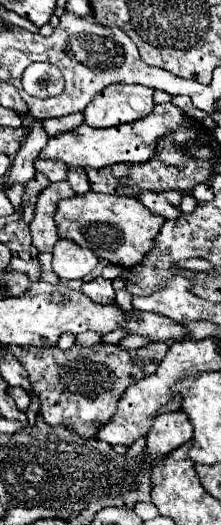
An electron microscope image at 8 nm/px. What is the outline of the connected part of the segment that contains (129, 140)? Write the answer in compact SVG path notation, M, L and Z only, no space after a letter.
M167 102L163 105L155 105L155 113L151 113L151 117L145 117L143 121L135 121L131 125L121 125L115 129L93 129L83 123L69 133L59 133L49 137L39 157L61 159L69 167L91 167L91 169L99 169L115 163L143 163L155 155L157 137L175 131L181 125L181 121L187 121L185 113L177 105Z

